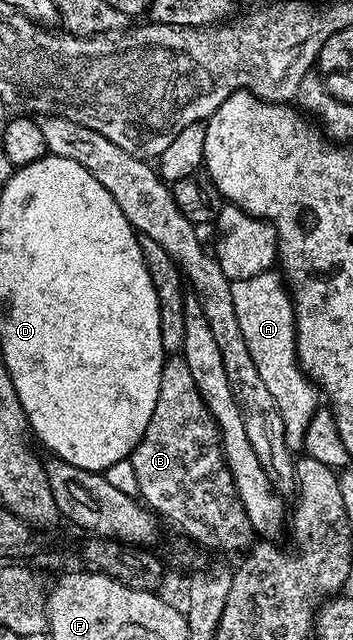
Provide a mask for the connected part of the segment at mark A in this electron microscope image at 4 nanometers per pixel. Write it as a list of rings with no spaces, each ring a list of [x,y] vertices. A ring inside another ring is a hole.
[[[269,270],[262,274],[254,274],[254,278],[233,280],[230,295],[234,297],[234,310],[238,314],[238,326],[242,329],[242,338],[246,338],[246,347],[250,349],[250,358],[254,358],[262,383],[270,390],[274,402],[278,402],[278,410],[282,410],[282,426],[286,426],[286,446],[293,450],[304,447],[306,429],[310,426],[310,418],[314,418],[316,409],[321,407],[322,396],[317,385],[308,379],[300,360],[296,357],[296,311],[292,305],[291,291],[281,273]]]

